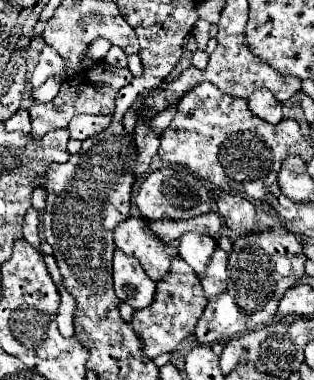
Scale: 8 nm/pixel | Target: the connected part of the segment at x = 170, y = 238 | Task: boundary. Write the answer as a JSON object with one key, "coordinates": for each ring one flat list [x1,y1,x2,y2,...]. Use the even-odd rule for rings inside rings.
{"coordinates":[[213,211,205,213,201,217,189,219,189,221,171,221,171,219,149,221,143,217,129,217,115,229,115,247,121,249,125,255,139,259,139,263,141,263,143,271,149,275,149,279,159,283,167,275,171,261,179,255,179,241,185,231,197,231,197,233,203,233,203,235,209,235,215,239,223,231,223,221]]}

